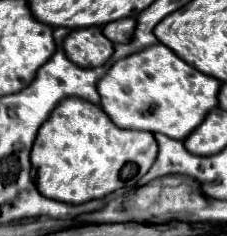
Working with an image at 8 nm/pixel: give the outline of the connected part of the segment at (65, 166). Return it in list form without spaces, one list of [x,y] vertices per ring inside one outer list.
[[[67,97],[53,109],[37,133],[31,149],[33,181],[41,195],[79,205],[91,199],[103,199],[117,189],[135,187],[151,169],[155,157],[157,141],[151,133],[119,129],[99,105],[79,97]]]

